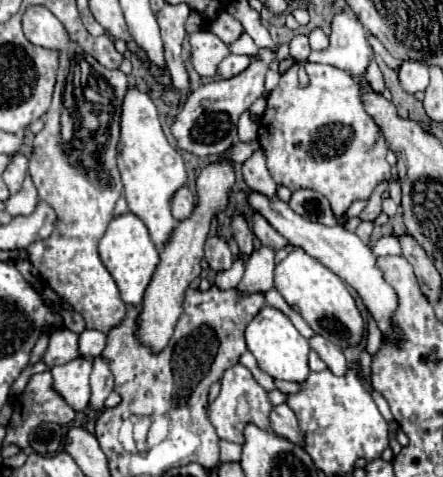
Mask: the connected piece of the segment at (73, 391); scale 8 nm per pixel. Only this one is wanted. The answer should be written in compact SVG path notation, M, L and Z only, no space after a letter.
M76 357L64 365L52 367L54 389L64 397L64 401L74 411L82 411L88 407L90 371L92 371L92 361L86 357Z

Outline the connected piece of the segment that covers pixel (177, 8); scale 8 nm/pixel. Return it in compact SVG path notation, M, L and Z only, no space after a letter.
M180 3L180 5L164 5L164 9L160 9L156 13L156 21L160 27L160 35L164 41L164 61L166 61L166 69L170 73L172 85L178 87L182 93L190 91L190 81L188 81L188 73L184 69L184 61L182 61L182 41L186 37L186 29L184 23L190 15L188 5Z

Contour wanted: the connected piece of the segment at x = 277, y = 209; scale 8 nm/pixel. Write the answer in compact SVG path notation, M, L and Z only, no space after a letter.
M250 191L246 195L248 203L252 209L256 209L282 237L286 237L292 245L304 249L310 257L318 259L320 263L324 263L330 271L334 271L342 281L346 281L350 287L356 289L356 293L362 297L364 305L368 307L368 311L374 315L374 319L378 321L378 327L382 331L384 337L392 337L392 327L390 327L390 315L396 309L396 293L394 289L384 281L380 269L376 267L376 257L372 255L370 247L364 245L352 231L346 231L344 227L336 225L336 227L326 227L320 225L318 221L308 221L306 217L300 217L300 213L292 211L288 203L284 203L278 197L266 197L262 193Z

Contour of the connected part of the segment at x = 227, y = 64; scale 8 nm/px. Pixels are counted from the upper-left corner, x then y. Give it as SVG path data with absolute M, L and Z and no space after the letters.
M230 53L230 55L218 65L218 75L224 77L224 79L230 79L230 77L242 73L248 65L250 65L250 57L248 57L248 55L234 55L234 53Z

